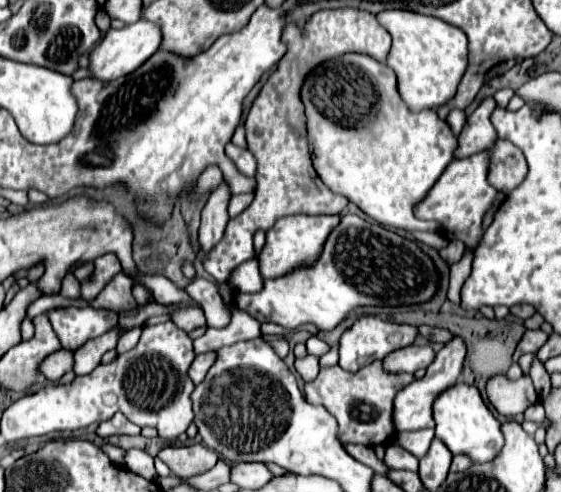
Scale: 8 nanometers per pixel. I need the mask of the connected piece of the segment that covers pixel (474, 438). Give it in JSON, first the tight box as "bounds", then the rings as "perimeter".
{"bounds":[433,383,503,463],"perimeter":[[[455,383],[453,387],[445,389],[433,403],[433,419],[435,419],[435,437],[441,439],[453,455],[467,453],[475,463],[487,463],[493,455],[499,453],[503,445],[503,435],[499,431],[501,423],[493,417],[493,413],[483,403],[477,387]]]}

